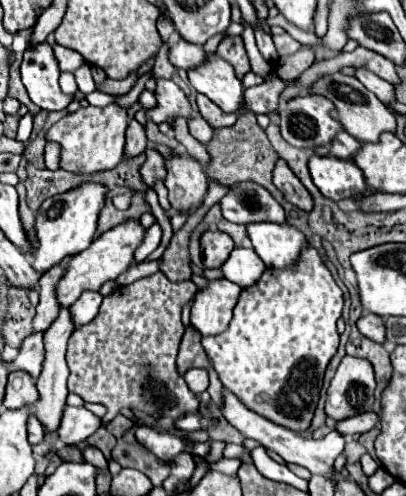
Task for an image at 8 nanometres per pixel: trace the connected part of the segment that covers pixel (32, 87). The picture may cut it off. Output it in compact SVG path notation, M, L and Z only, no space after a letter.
M31 27L29 31L17 31L17 35L21 35L27 41L25 57L23 57L23 63L21 63L21 79L23 79L23 85L27 87L27 93L31 97L31 101L37 103L41 109L45 109L45 111L65 109L71 103L71 97L63 95L61 89L59 89L59 61L57 61L55 53L53 53L53 47L47 41L43 41L43 43L33 43L31 41L33 29L35 27Z

